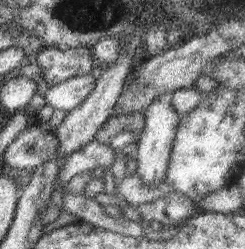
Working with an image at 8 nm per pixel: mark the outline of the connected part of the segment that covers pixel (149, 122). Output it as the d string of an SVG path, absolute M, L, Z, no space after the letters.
M159 99L154 102L145 111L145 128L141 133L137 145L137 169L136 173L143 178L143 182L157 186L161 180L166 179L166 171L172 153L172 146L175 142L177 127L180 123L180 116L177 114L172 103L161 103Z

